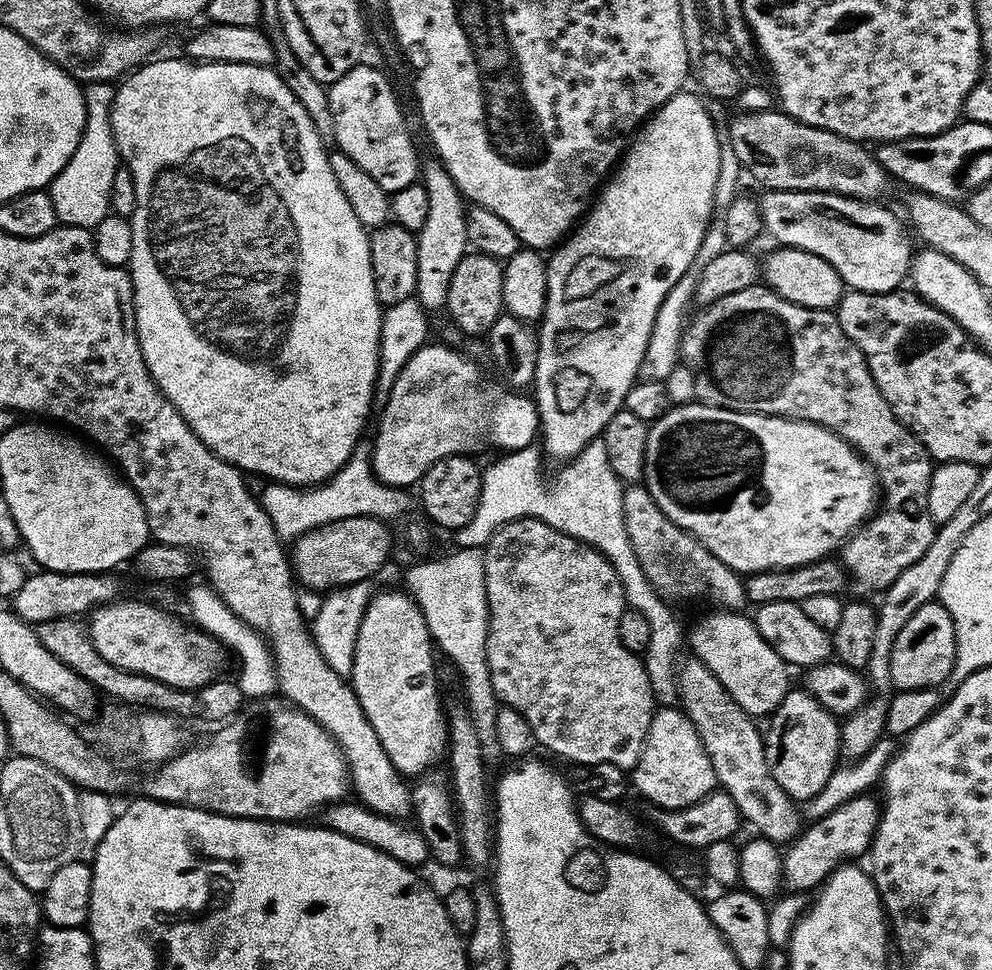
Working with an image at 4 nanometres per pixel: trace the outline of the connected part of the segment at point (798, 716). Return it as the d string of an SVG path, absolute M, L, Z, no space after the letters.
M802 688L789 689L764 732L766 764L774 780L792 800L812 799L828 782L840 760L839 721Z

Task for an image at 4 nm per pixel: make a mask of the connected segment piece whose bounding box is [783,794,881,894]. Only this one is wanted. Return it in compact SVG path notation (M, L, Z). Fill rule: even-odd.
M872 794L850 798L844 805L838 806L832 813L820 820L811 821L803 829L802 835L783 853L783 871L786 884L793 893L811 893L821 887L822 881L832 869L845 862L855 861L869 851L876 837L876 828L880 825L881 805Z

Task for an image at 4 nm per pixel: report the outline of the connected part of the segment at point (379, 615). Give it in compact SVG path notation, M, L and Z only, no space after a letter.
M377 591L366 606L365 616L358 626L350 683L370 726L374 726L374 734L378 734L378 742L382 742L382 750L386 750L390 762L401 776L411 778L424 774L419 772L426 771L431 764L439 760L441 763L446 752L448 726L445 709L440 709L440 688L436 685L436 664L432 661L434 645L426 618L407 591L399 591Z

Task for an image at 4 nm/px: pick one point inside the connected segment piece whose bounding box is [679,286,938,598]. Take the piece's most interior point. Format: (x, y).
(757, 352)

